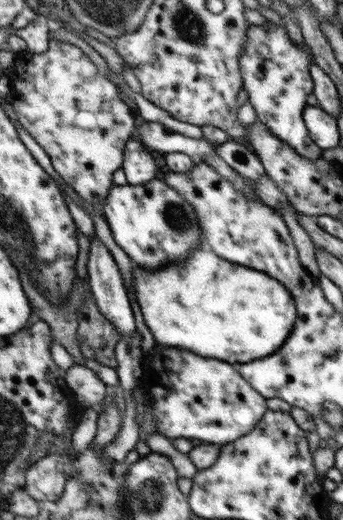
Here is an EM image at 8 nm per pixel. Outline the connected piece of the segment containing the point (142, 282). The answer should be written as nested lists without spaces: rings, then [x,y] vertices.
[[[206,242],[201,243],[201,246],[195,248],[195,250],[189,254],[189,257],[185,258],[185,260],[181,260],[181,262],[173,262],[168,266],[153,268],[153,270],[147,270],[147,268],[141,268],[141,266],[135,265],[133,280],[134,294],[136,294],[138,304],[141,307],[144,322],[146,322],[146,326],[154,336],[156,343],[160,346],[192,350],[194,354],[206,356],[208,359],[216,358],[216,360],[224,360],[224,362],[230,362],[230,364],[246,364],[253,360],[264,359],[264,357],[274,355],[274,353],[284,345],[284,342],[286,342],[286,339],[288,339],[288,336],[292,333],[292,329],[294,329],[294,323],[296,323],[295,300],[281,282],[278,282],[276,279],[268,276],[265,272],[260,272],[253,268],[246,268],[220,258],[220,256],[218,256],[212,250],[212,247]]]

